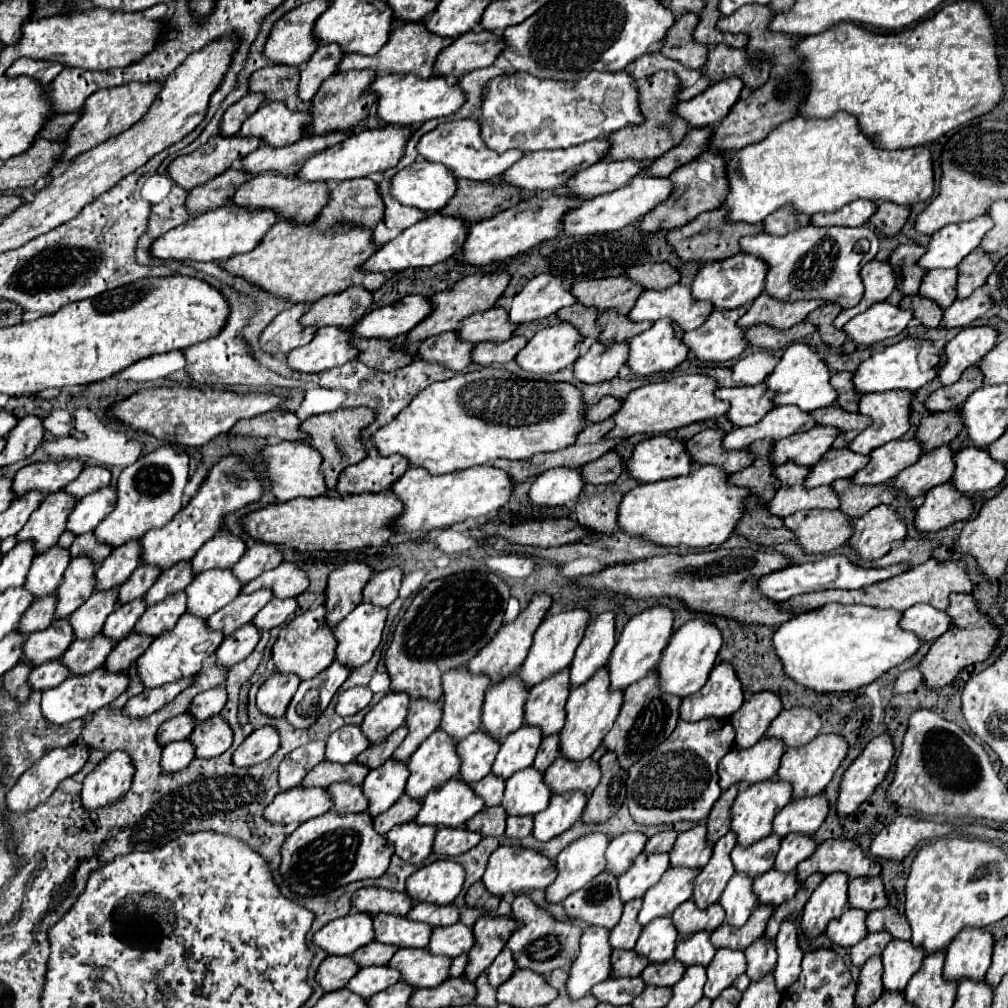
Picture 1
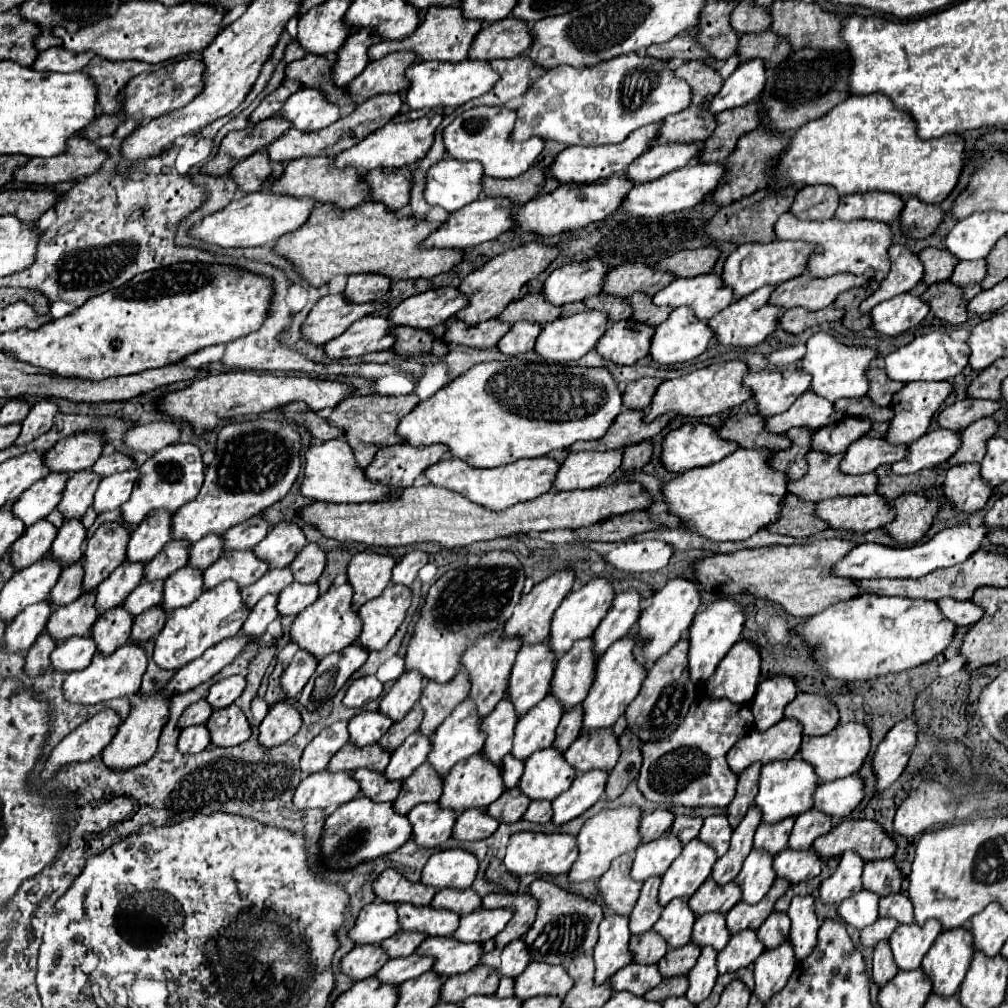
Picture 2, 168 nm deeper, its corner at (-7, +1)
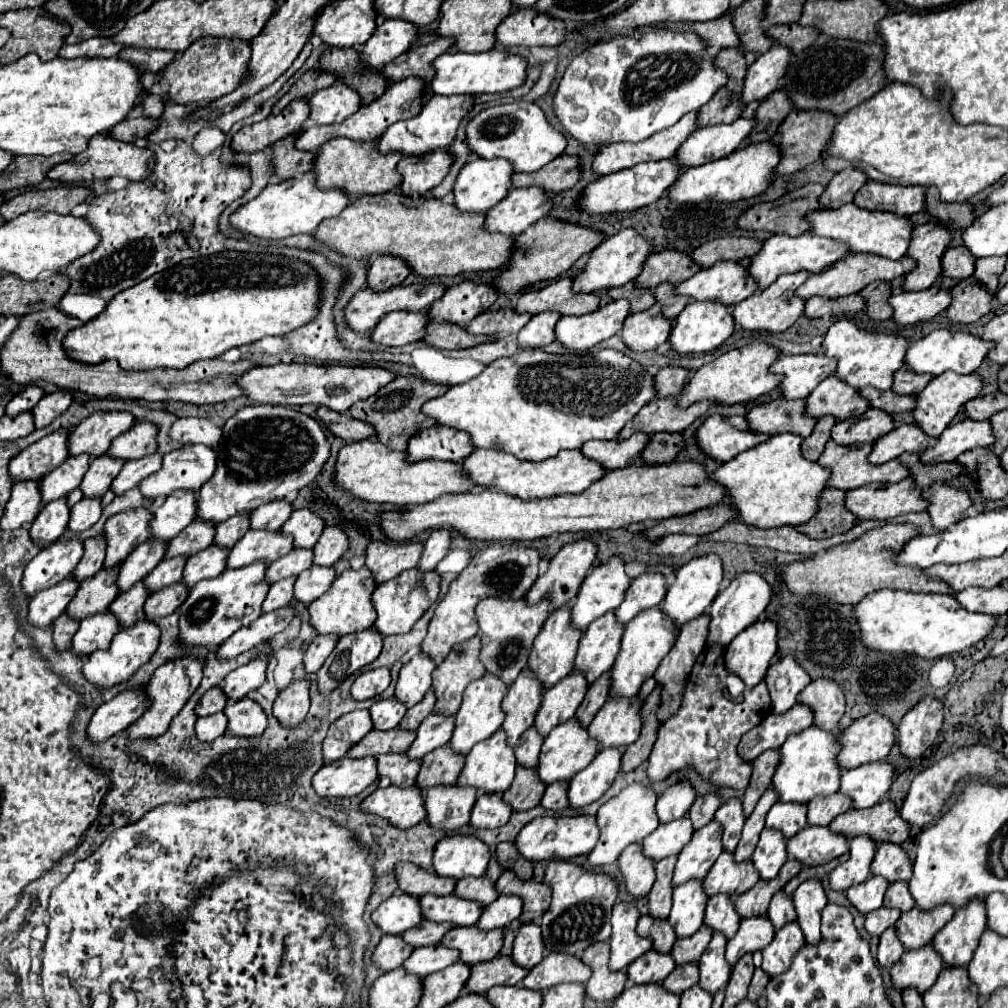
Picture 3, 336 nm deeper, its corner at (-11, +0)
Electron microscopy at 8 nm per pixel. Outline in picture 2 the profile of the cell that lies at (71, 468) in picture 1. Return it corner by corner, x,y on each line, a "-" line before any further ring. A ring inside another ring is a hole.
76,433
62,439
44,455
44,467
52,473
78,473
92,469
102,455
102,439
94,433

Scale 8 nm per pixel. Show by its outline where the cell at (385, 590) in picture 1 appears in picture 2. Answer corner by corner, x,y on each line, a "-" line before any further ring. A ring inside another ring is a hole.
410,551
408,555
404,555
398,563
396,563
396,567
394,567
394,571
392,571
392,579
390,579
390,583
394,583
394,585
412,585
412,581
414,581
414,577
416,577
416,573
424,567
428,563
428,555
426,553
422,553
422,551

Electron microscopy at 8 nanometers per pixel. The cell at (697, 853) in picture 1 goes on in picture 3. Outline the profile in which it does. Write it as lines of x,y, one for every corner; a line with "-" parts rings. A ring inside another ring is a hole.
730,798
728,802
724,802
720,806
720,810
716,812
714,820
720,822
722,828
724,828
724,834
722,834
724,850
734,852
736,844
740,840
740,832
742,832
744,820
746,820
744,812
742,812
742,802
738,798

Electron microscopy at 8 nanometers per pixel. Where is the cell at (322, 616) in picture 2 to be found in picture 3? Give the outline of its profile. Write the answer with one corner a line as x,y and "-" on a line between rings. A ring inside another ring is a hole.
362,566
360,570
344,570
334,584
330,586
328,592
324,592
318,600
314,600
308,606
310,612
310,624
316,628
318,634
350,634
350,632
358,632
358,630
366,630
370,626
374,626
374,618
376,618
376,610
372,606
372,592
376,590
376,582
372,572

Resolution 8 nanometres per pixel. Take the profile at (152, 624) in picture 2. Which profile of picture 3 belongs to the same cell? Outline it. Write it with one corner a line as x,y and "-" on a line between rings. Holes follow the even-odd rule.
176,582
176,584
170,584
170,586
158,590
158,592
152,592
144,604
146,618
158,620
162,616
176,612
178,606
186,600
186,596
188,596
188,588
184,582

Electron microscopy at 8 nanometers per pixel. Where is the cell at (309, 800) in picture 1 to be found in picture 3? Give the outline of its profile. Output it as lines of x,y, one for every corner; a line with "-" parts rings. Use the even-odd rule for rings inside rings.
344,756
332,764
322,766
312,778
318,796
356,796
378,778
376,758

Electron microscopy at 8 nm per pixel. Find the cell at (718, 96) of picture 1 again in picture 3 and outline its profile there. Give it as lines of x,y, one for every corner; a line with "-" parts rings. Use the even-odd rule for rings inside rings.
774,44
768,52
760,54
760,58
748,68
746,88
742,92
744,102
750,104
754,100
764,100
768,94
772,94
778,86
778,80
786,74
790,58
790,48
782,44

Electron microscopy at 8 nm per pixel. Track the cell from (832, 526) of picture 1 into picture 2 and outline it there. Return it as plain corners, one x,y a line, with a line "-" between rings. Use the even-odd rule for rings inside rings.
874,495
862,497
838,497
816,503
814,515
828,523
830,529
842,529
852,533
874,531
894,519
894,511
888,501

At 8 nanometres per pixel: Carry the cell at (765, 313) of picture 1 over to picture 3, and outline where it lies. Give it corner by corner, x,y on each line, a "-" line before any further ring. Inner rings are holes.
848,254
842,260
834,262
832,266
828,266
826,270
812,274
800,288
798,288
798,296
802,298
812,298
812,296
828,296
828,298
838,298
838,296
848,296
848,294
856,294
858,290
866,288
870,282
874,280
884,280
890,282
894,278
904,276
906,272
914,270
916,260
910,256
902,256
898,260
890,260
890,258
882,258
878,254

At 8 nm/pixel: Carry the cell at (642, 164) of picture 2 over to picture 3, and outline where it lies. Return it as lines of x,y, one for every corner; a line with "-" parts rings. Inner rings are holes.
738,118
732,124
718,124
718,126
704,126
698,128
678,150
676,158
682,168
700,166
706,162
720,160
732,154
752,132
756,120
752,118

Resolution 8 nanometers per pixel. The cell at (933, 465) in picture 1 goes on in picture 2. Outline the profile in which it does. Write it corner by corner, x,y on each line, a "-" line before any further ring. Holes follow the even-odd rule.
988,417
982,421
976,421
968,429
960,433
960,447
958,451
948,459
948,465
960,465
960,463
980,463
984,457
984,445
986,441
996,433
996,423

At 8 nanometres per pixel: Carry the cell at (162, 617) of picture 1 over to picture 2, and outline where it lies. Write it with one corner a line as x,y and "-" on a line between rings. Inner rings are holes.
178,569
164,583
164,597
160,607
166,613
172,613
180,607
194,603
202,593
202,573
198,569

